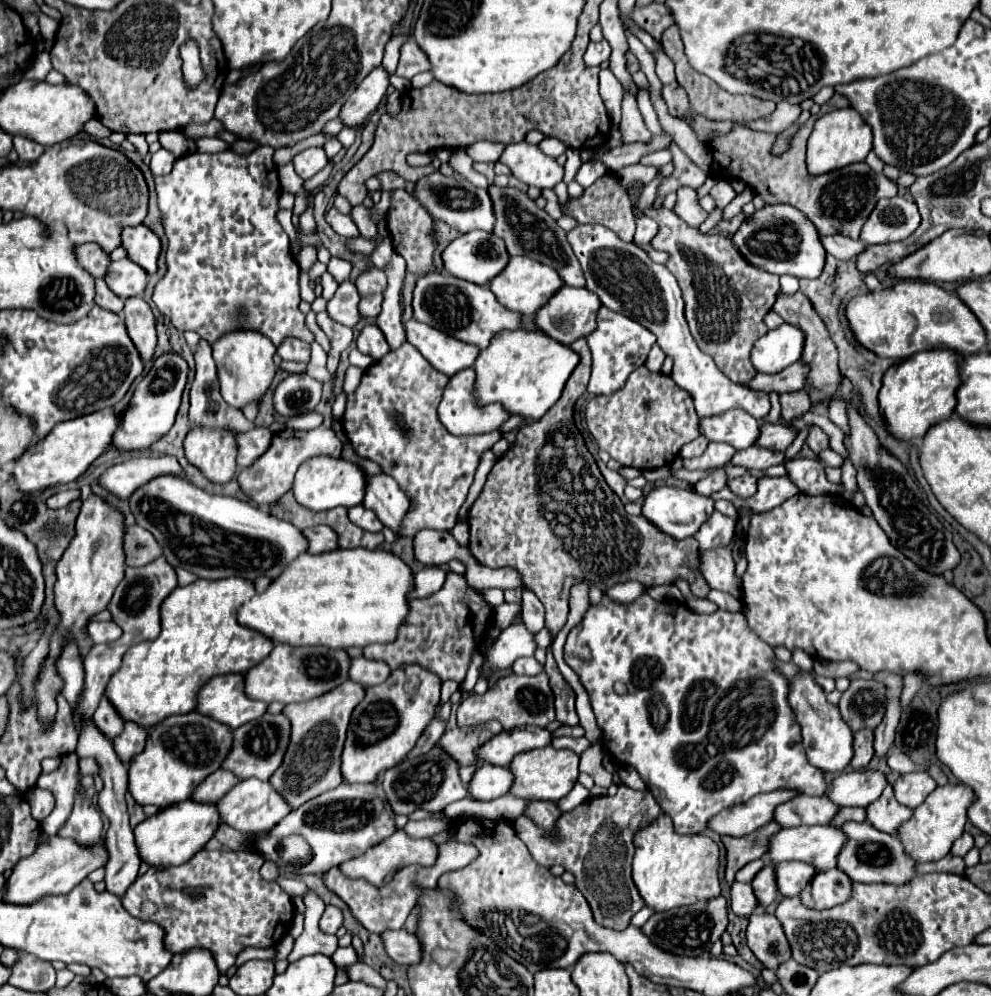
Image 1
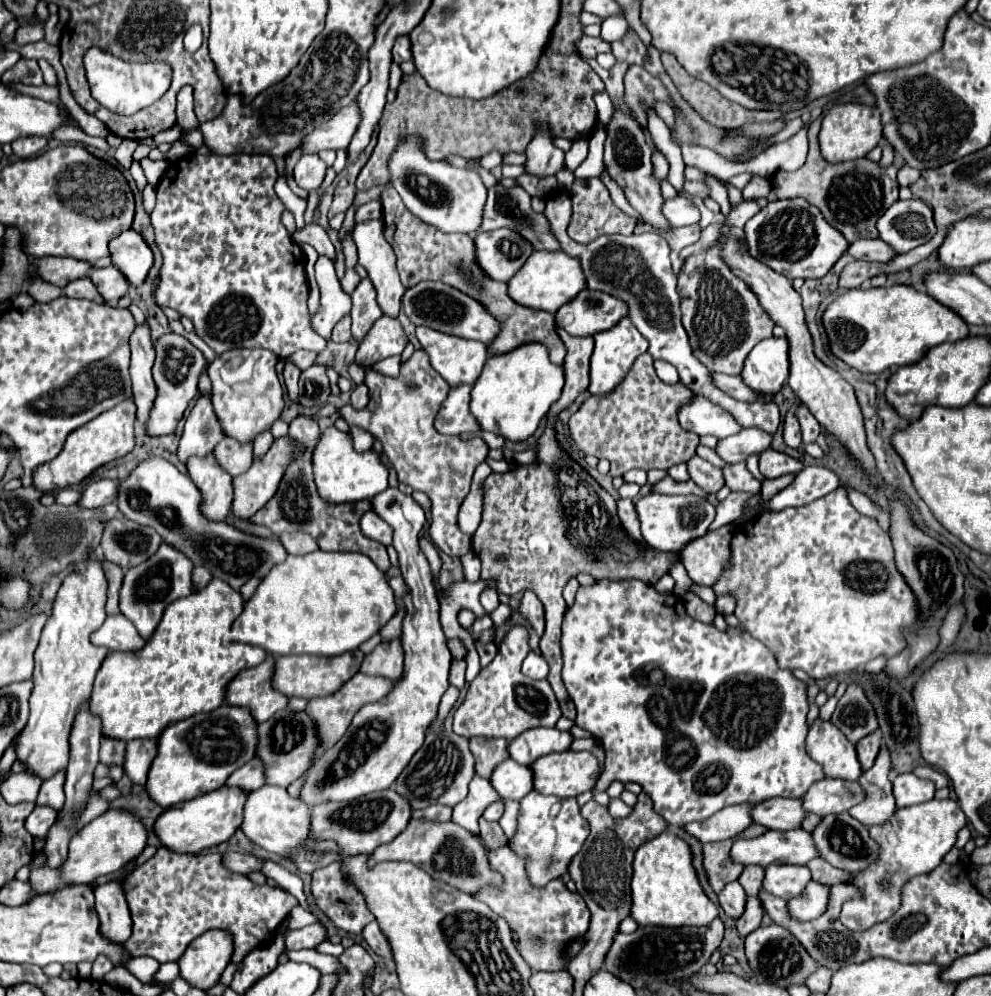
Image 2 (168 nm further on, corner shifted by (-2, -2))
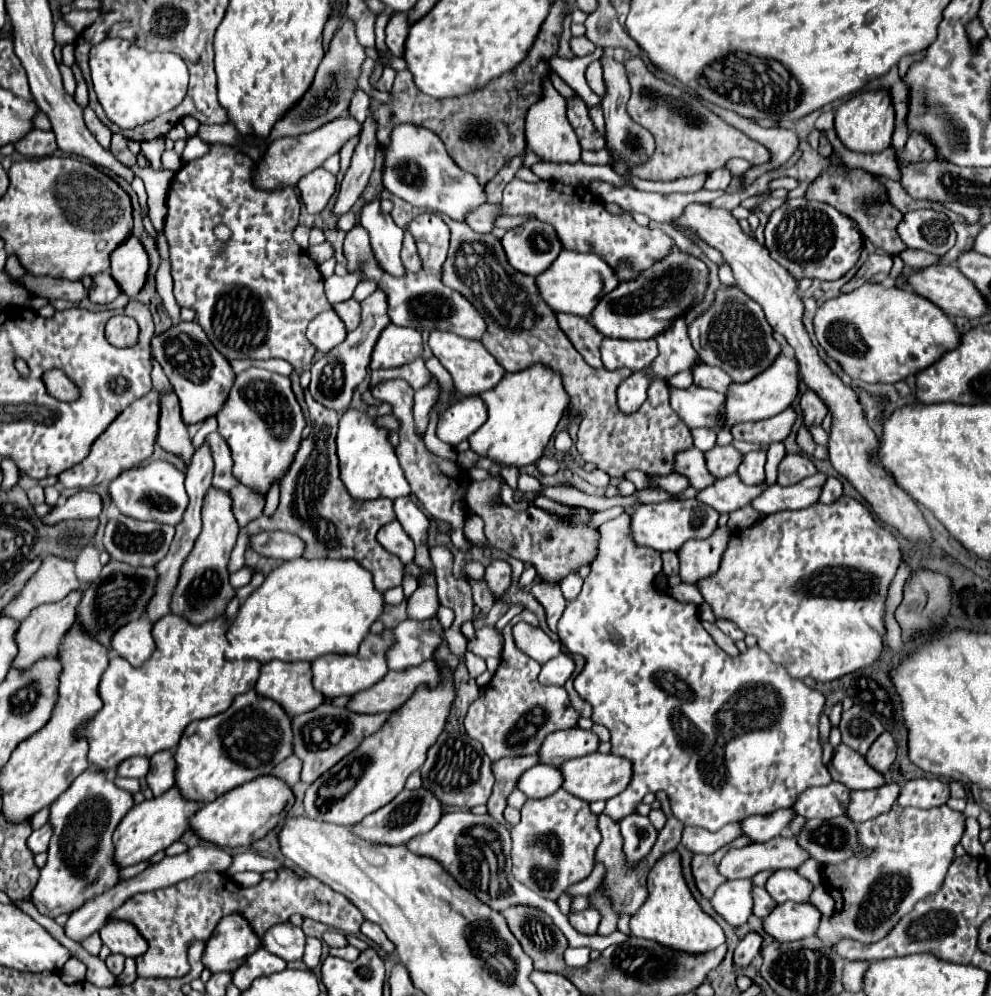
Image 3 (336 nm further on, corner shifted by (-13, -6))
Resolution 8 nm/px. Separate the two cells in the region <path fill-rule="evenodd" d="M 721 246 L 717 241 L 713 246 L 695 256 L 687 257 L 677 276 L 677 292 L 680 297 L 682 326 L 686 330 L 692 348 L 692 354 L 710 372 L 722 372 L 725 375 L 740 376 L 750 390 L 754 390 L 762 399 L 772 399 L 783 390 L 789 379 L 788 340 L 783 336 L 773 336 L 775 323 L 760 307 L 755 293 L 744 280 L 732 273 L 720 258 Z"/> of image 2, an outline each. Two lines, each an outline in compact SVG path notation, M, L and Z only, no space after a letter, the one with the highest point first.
M717 241L713 246L695 256L687 257L677 276L677 292L680 297L682 326L686 330L692 348L692 354L710 372L722 372L725 375L740 376L748 354L757 343L773 337L775 323L760 307L755 293L744 283L744 280L732 273L720 258L721 246Z
M783 336L757 343L744 363L740 378L762 399L772 399L789 379L788 340Z

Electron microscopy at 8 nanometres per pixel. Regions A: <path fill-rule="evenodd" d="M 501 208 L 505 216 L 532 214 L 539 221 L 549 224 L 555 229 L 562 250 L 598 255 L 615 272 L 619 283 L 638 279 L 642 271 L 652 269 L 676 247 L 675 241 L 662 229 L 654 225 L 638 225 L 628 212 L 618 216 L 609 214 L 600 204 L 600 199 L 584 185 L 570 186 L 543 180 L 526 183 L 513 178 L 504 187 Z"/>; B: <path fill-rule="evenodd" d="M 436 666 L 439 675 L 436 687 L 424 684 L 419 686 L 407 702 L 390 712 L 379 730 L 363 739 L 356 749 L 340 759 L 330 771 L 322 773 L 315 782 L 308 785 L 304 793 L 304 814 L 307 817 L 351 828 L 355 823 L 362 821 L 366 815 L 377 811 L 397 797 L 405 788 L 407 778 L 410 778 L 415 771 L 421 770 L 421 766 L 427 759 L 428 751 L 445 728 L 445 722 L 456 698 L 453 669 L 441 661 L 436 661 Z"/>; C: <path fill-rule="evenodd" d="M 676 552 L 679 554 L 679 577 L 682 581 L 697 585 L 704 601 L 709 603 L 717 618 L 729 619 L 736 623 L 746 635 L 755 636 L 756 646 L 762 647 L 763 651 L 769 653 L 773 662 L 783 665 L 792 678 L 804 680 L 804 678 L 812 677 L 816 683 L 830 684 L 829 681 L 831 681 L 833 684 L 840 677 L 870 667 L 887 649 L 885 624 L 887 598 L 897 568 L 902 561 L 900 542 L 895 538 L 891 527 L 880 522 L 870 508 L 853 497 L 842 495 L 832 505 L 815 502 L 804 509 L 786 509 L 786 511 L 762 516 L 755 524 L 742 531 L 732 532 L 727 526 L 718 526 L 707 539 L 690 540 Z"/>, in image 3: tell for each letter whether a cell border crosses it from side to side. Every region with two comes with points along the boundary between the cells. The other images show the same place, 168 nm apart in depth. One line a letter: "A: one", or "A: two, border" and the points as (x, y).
A: one
B: one
C: two, border (732, 532), (728, 538), (726, 548), (722, 552), (722, 557), (716, 571), (695, 583)

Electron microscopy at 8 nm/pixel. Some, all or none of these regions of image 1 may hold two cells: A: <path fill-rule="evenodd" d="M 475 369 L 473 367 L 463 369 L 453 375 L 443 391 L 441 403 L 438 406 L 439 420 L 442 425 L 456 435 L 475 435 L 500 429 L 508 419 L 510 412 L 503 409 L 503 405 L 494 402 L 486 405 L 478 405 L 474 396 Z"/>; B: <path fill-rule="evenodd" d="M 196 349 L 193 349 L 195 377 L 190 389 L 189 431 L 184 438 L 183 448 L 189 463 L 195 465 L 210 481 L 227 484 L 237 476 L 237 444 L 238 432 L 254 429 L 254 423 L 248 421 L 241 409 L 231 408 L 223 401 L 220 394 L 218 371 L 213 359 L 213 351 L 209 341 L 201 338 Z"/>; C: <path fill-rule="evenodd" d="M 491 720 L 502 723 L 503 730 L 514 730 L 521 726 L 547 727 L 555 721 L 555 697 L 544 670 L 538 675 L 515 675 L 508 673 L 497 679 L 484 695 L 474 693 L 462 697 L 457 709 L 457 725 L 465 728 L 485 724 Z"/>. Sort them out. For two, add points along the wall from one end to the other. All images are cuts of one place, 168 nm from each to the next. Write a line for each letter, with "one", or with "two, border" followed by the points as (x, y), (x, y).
A: one
B: two, border (190, 427), (202, 424), (205, 427), (229, 427), (237, 432)
C: one

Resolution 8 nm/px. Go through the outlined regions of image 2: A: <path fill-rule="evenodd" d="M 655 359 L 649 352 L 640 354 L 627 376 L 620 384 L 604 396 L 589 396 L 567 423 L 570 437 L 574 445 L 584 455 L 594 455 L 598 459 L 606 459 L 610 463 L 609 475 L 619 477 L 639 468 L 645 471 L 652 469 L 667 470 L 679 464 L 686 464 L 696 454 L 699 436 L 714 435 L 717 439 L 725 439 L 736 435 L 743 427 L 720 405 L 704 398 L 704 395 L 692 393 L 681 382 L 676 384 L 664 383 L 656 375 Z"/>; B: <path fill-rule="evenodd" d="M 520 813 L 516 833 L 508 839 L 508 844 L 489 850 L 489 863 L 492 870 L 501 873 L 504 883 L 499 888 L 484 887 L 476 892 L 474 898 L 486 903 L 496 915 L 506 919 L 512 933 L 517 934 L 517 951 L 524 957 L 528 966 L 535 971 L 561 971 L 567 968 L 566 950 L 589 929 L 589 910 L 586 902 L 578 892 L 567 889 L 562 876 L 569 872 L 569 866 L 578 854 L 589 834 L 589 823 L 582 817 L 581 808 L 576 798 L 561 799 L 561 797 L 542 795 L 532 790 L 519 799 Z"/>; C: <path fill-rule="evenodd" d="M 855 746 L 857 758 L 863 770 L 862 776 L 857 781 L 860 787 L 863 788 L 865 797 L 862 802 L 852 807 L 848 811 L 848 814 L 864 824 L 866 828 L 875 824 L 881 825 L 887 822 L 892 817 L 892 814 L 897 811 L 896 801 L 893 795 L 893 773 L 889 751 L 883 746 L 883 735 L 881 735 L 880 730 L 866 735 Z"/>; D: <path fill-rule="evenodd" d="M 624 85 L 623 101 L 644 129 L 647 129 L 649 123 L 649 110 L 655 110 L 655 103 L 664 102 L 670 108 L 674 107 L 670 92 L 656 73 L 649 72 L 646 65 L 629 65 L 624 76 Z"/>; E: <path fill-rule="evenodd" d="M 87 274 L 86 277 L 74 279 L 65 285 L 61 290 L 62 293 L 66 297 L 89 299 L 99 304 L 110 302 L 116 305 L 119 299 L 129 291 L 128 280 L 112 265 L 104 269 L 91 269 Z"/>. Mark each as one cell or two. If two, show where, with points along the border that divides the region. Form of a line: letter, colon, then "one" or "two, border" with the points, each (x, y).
A: two, border (695, 394), (678, 409), (677, 418), (684, 428), (698, 436)
B: two, border (507, 846), (525, 861), (527, 879), (535, 887), (544, 886), (553, 878), (560, 879)
C: two, border (883, 746), (875, 756), (873, 764), (863, 771)
D: one
E: two, border (87, 276), (96, 289), (105, 301)

